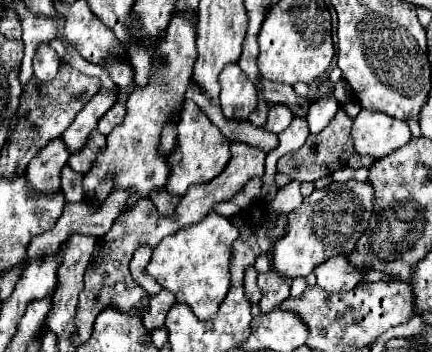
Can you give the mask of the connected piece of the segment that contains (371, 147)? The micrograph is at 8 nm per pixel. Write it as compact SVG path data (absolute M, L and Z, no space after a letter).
M361 109L361 113L355 117L351 135L357 153L373 155L377 159L411 141L411 131L405 121L397 121L385 113L365 109Z

